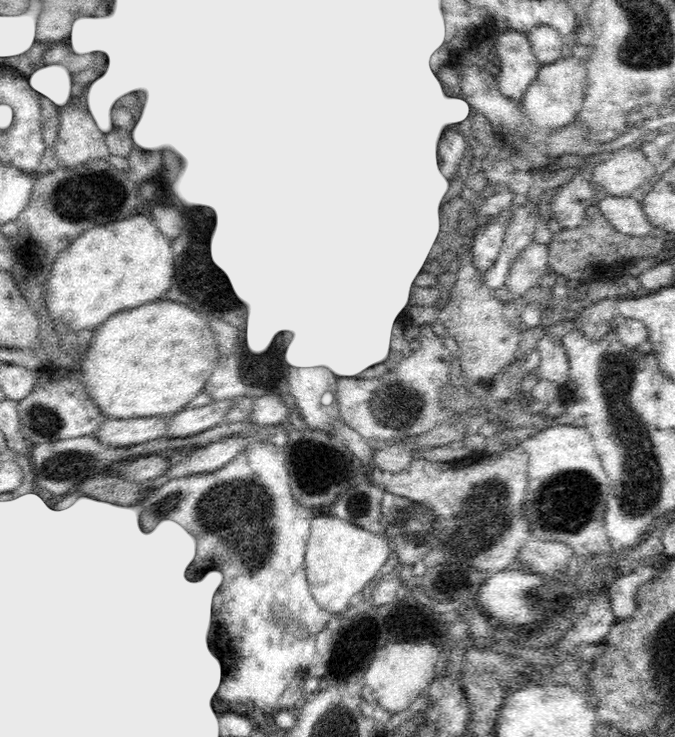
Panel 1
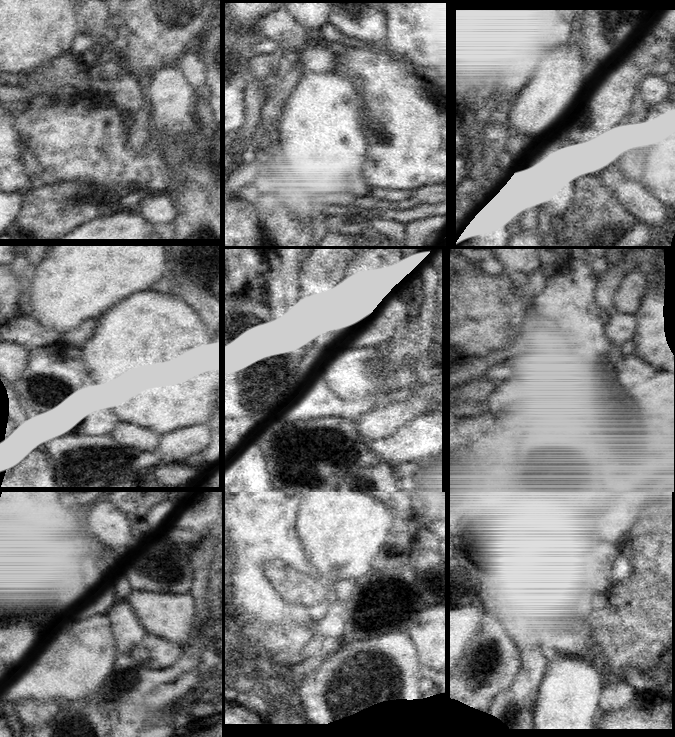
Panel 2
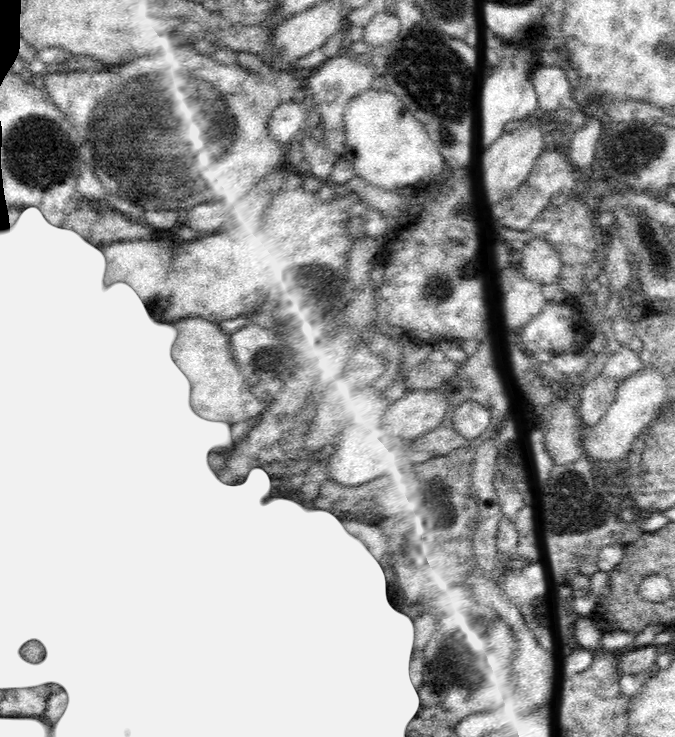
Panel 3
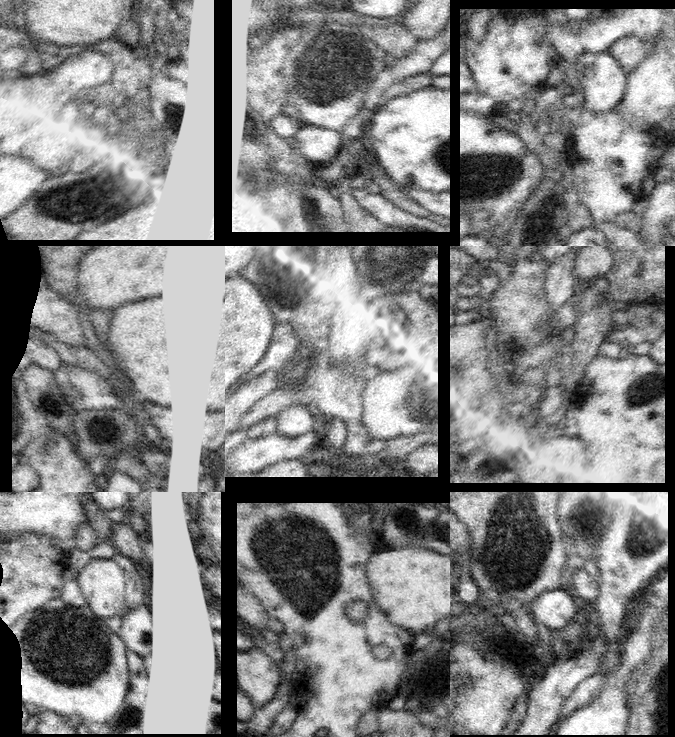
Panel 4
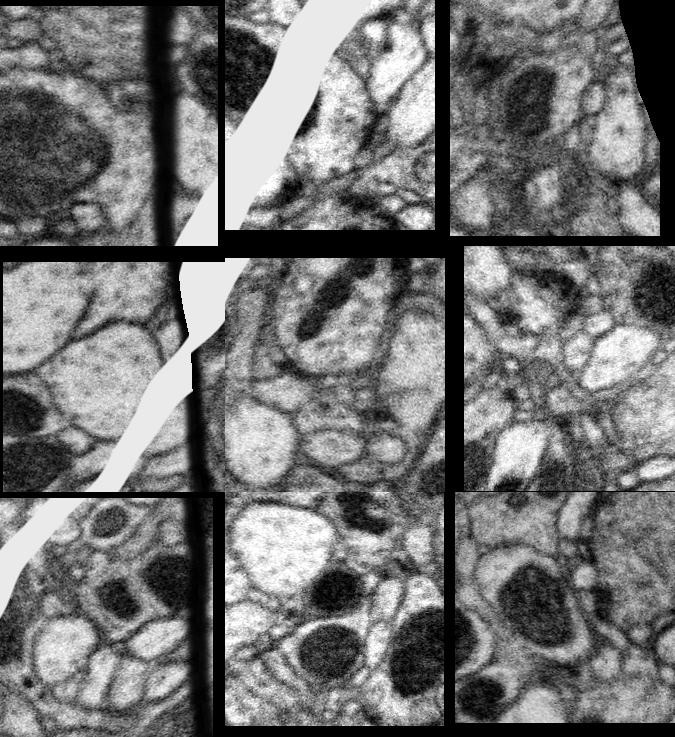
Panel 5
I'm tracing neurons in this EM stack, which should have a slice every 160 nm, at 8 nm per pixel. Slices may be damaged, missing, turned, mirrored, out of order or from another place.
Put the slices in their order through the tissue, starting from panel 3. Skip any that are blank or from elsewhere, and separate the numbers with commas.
3, 5, 2, 1, 4

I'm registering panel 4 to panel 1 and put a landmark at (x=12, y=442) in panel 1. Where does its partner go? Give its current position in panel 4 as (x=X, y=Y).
(x=45, y=412)

